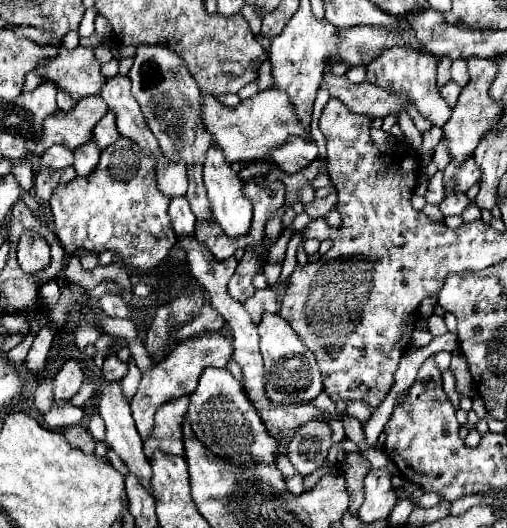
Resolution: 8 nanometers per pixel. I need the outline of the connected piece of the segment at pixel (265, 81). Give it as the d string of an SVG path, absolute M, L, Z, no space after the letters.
M270 59L266 60L260 67L258 73L258 90L262 92L262 90L268 90L270 86L272 86L272 74L271 74L272 66L270 64Z

